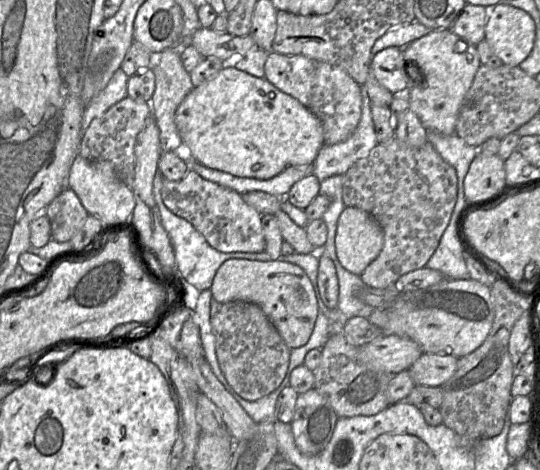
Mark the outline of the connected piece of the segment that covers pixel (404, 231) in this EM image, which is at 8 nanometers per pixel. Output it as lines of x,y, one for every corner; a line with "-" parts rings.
396,137
389,139
388,141
378,143
368,154
367,157
364,157
358,160
344,175
344,184
343,184
343,202
346,207
357,207
369,213
380,225
384,235
384,242
383,247
378,255
378,257
373,260
364,272
360,275
362,281
365,285
374,287
377,289
386,289
392,283
397,281
401,276
426,267
426,264
430,257
433,255
435,250
437,249
440,239
447,228
451,214
453,212
456,199
457,199
457,186
458,186
458,179
456,170
450,164
443,160
440,154
435,150
434,146
430,142
426,142
423,146
418,148
412,148
401,141
399,141

